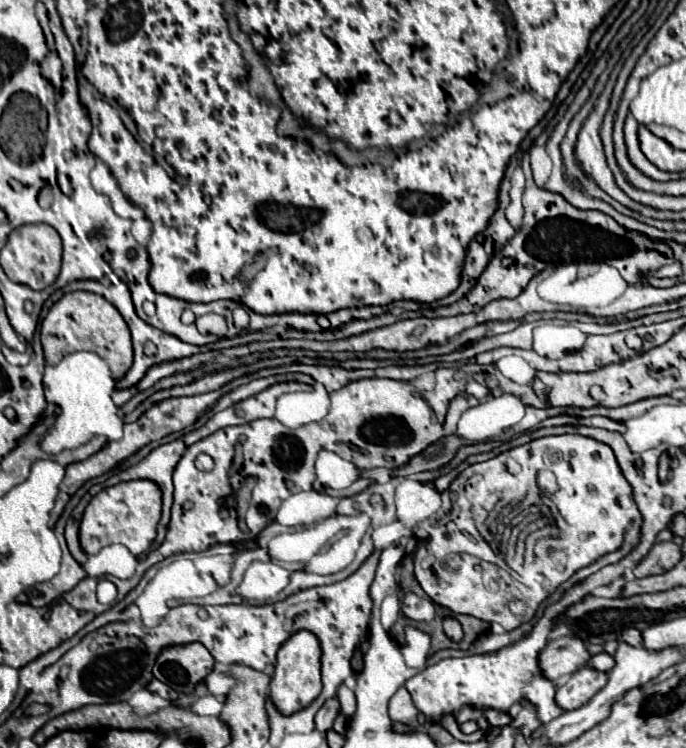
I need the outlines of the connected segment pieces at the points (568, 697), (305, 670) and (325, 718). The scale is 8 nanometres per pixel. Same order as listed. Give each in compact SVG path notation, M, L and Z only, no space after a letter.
M585 665L577 669L563 687L557 689L557 705L561 709L577 709L585 705L597 691L601 691L605 683L607 673Z
M297 631L281 645L269 689L277 709L285 715L307 707L321 693L321 643L311 631Z
M331 697L331 699L327 699L327 703L317 711L317 715L315 715L315 729L319 729L319 731L329 731L337 715L339 715L339 701L337 701L337 697Z

